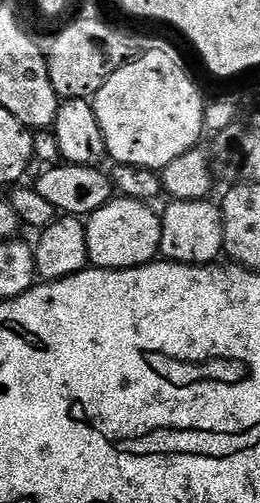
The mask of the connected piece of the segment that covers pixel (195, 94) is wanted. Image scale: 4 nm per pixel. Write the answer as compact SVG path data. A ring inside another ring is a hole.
M150 48L146 53L135 55L126 61L121 68L116 69L108 79L104 82L104 86L100 86L100 90L92 97L94 113L96 114L96 122L100 122L100 130L104 134L104 142L106 143L107 157L114 164L131 164L132 166L140 166L141 168L153 168L155 170L164 169L170 162L176 160L186 151L192 151L199 147L198 139L204 136L204 125L206 123L206 105L207 101L202 100L202 92L198 89L196 81L190 77L190 72L186 69L186 64L182 61L182 56L178 52L173 52L170 48Z

